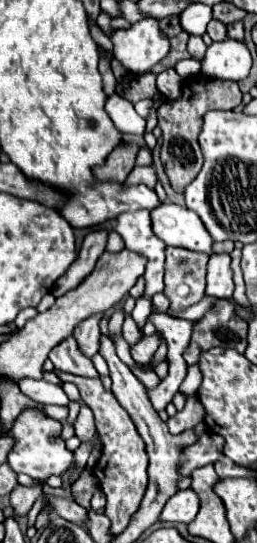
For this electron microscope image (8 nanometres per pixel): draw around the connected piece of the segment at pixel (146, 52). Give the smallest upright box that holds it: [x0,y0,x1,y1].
[111,18,171,76]

